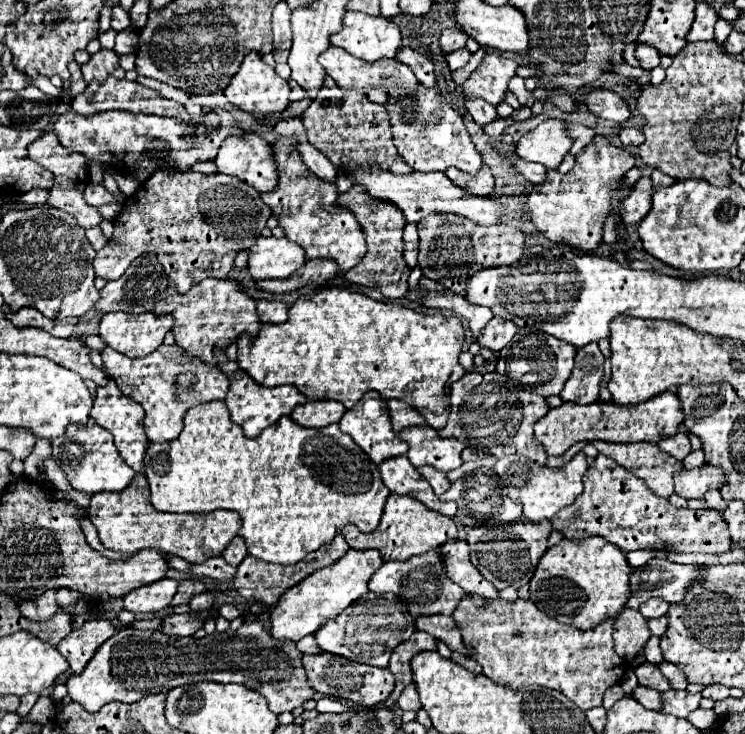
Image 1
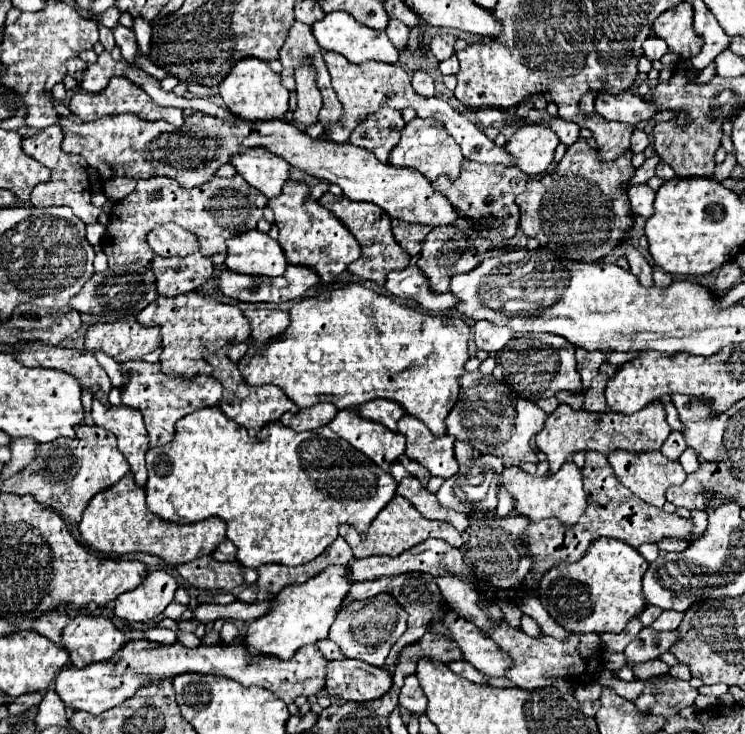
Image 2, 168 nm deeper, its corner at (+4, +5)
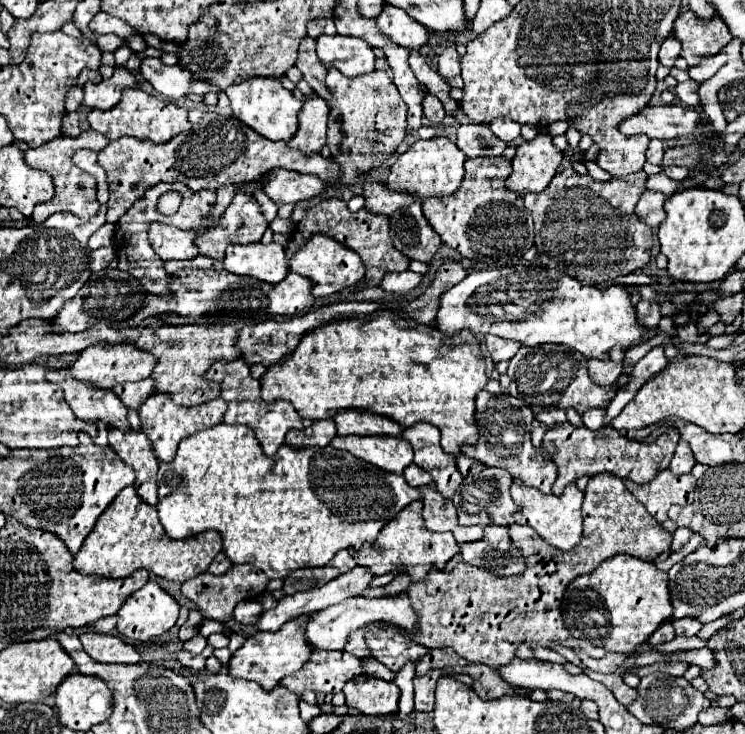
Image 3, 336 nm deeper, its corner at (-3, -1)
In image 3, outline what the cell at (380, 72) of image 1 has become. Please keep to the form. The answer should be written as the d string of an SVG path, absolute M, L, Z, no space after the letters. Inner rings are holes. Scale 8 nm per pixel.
M337 69L327 73L327 89L331 91L329 103L329 129L327 147L339 167L343 167L341 183L357 185L359 171L375 171L381 167L407 137L407 105L403 103L397 87L383 71L373 71L361 77L345 77Z

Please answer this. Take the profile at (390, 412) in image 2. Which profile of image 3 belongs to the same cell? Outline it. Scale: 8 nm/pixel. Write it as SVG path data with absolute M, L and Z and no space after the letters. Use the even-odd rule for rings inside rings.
M339 411L333 417L337 435L401 435L401 427L381 415L367 411Z

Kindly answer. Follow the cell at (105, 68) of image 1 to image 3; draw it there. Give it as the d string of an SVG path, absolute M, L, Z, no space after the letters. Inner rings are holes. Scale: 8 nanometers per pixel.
M115 69L111 79L103 79L101 83L85 83L83 105L93 109L111 109L121 99L121 91L127 87L135 87L135 77L127 69Z

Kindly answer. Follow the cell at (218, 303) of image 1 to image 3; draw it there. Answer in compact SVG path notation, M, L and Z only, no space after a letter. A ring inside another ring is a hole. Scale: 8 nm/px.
M149 325L141 329L141 337L135 345L143 351L149 351L157 361L151 373L155 381L155 393L167 393L177 405L193 407L219 397L219 383L207 381L205 373L215 361L229 363L241 357L239 349L235 347L235 339L237 331L233 325Z

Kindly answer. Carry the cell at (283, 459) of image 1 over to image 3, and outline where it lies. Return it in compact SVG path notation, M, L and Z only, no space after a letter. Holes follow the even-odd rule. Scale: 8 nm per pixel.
M215 425L209 431L199 431L187 439L183 439L179 443L177 455L171 463L159 463L159 473L157 473L157 485L159 485L159 521L165 529L165 533L171 539L187 539L193 537L195 533L207 531L207 529L215 529L221 533L223 539L223 553L227 555L227 559L231 563L247 563L247 565L255 565L259 567L269 579L285 579L291 571L295 569L303 569L303 567L323 567L327 565L337 551L341 549L359 549L363 543L375 543L379 531L403 509L407 507L411 501L421 499L421 491L411 487L403 475L391 475L387 471L379 471L379 467L371 467L369 463L363 463L361 459L355 459L353 455L349 455L347 451L335 451L331 447L325 449L291 449L291 447L281 447L275 457L267 457L261 447L259 441L255 439L253 431L249 427L243 425Z

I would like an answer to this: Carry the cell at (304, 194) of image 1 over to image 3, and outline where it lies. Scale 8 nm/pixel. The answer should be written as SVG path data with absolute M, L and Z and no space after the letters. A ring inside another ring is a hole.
M313 235L293 255L291 271L307 277L309 281L313 281L313 285L311 285L311 295L313 297L327 297L327 295L333 295L337 291L343 291L345 287L351 287L351 285L359 283L365 275L365 267L361 263L359 255L355 251L349 251L347 247L343 247L341 243L337 243L335 239L331 239L327 235Z

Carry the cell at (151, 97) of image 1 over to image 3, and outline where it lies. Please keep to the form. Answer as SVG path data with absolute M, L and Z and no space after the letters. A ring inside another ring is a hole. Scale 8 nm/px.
M137 87L125 89L121 101L113 109L109 109L109 111L93 109L87 115L87 121L89 121L91 129L107 135L107 139L111 139L111 141L121 139L121 137L137 137L137 139L149 139L153 143L167 143L175 135L191 129L191 123L187 121L187 109L181 109L181 107L173 105L171 101L161 101Z

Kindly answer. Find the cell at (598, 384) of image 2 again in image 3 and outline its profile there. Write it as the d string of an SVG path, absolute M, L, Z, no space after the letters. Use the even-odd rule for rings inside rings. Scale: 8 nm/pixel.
M589 409L585 415L583 415L583 425L587 425L587 429L595 431L595 429L601 429L603 427L603 421L605 421L605 409Z

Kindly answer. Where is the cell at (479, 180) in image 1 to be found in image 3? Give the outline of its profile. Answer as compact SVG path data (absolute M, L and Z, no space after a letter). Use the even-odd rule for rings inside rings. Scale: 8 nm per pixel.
M473 157L465 161L465 177L459 191L455 191L451 197L439 199L431 197L423 205L423 215L429 221L429 225L439 233L441 241L449 245L451 249L457 249L463 257L471 261L481 261L489 269L499 269L509 261L517 261L523 257L525 251L533 247L533 219L531 213L523 205L523 197L509 191L505 187L507 177L511 175L511 161L505 157Z

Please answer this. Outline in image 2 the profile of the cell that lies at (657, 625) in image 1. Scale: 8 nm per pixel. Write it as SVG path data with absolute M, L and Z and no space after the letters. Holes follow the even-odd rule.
M662 611L662 615L652 623L652 629L656 631L674 631L680 621L682 621L682 613L676 613L676 611Z

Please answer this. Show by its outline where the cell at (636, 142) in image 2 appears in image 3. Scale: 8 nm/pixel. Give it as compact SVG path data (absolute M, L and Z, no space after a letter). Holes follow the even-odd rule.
M651 139L647 149L647 161L653 165L661 165L663 161L663 143L659 139Z

